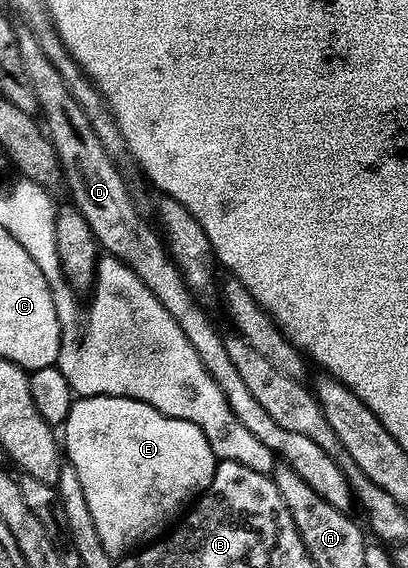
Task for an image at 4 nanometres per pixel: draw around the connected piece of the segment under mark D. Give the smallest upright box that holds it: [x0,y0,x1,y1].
[17,26,355,513]

